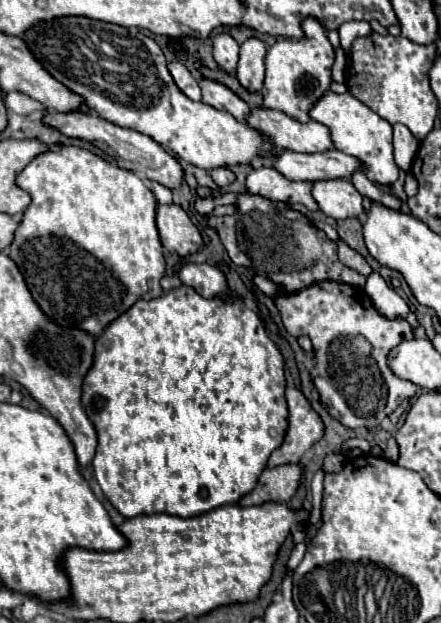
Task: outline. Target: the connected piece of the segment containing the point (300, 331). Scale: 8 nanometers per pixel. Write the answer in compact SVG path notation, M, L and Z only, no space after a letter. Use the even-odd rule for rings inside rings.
M256 274L254 284L276 302L276 308L280 310L284 328L292 336L308 336L314 344L314 358L316 364L312 368L312 382L320 394L320 402L326 408L326 412L336 418L342 426L356 430L356 428L366 428L374 430L386 416L392 414L392 410L404 400L414 396L416 386L408 380L398 378L390 366L388 366L388 352L398 346L404 340L414 338L414 330L404 318L394 318L388 320L384 318L372 304L372 300L358 288L342 282L332 282L332 280L322 280L316 282L304 290L298 292L284 292L276 282Z

